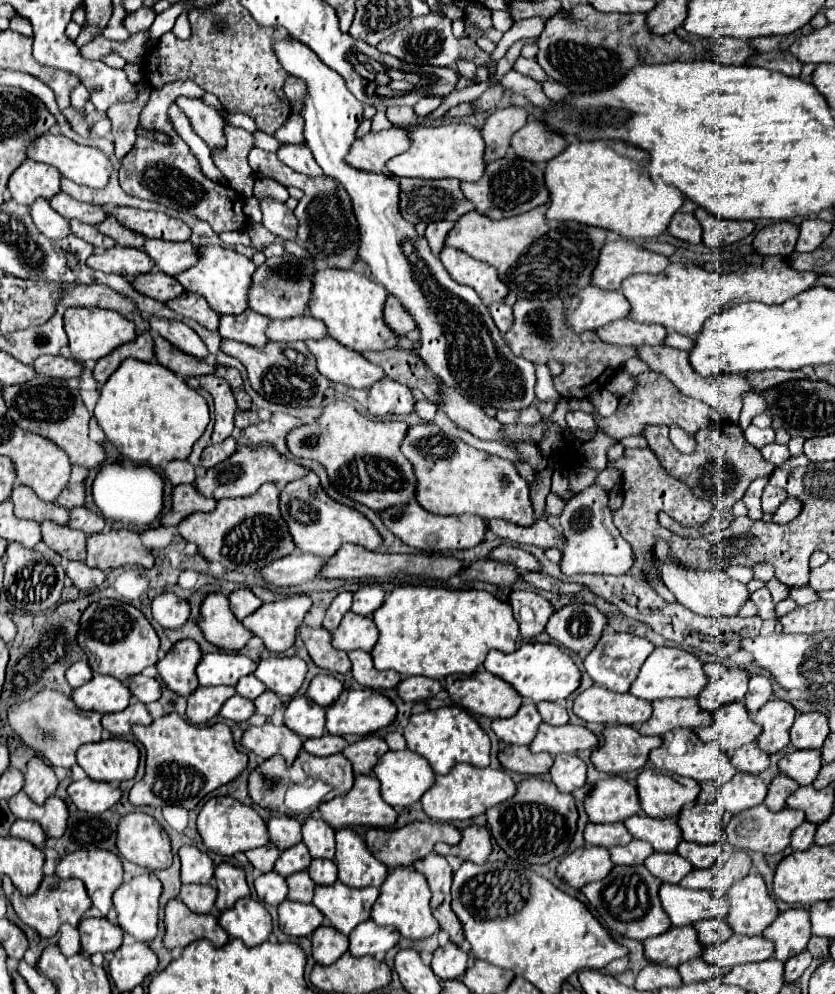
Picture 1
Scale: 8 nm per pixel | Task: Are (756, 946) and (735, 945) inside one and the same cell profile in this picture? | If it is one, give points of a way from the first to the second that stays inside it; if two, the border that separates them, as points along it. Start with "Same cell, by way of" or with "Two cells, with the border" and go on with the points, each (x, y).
Same cell, by way of (746, 946)

